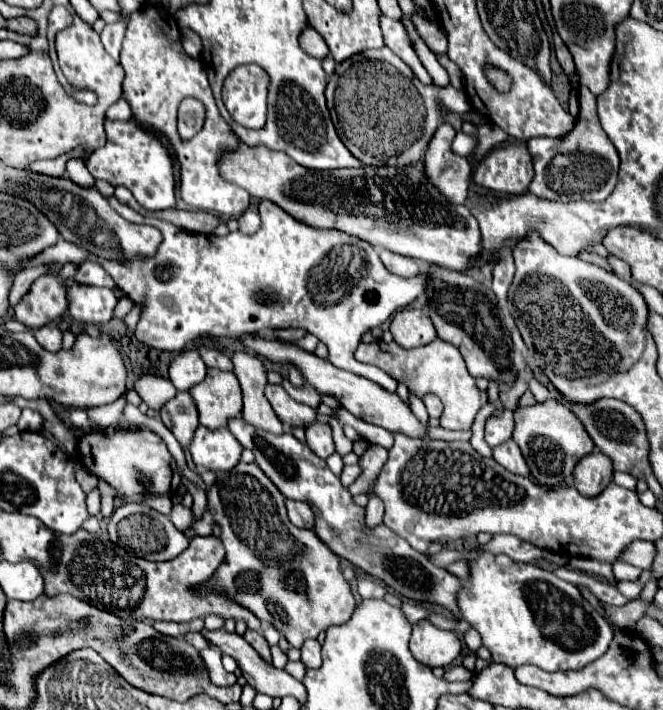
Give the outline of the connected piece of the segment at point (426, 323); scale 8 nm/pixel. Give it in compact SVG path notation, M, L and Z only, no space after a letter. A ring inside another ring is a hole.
M420 309L398 311L390 323L390 333L394 335L394 341L404 349L420 347L436 339L436 329L430 317Z

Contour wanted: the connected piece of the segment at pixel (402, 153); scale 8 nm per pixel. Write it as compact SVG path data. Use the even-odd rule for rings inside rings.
M388 47L368 49L336 65L326 87L326 103L338 137L366 165L410 165L420 161L430 137L442 123L438 103L454 113L470 109L464 91L452 85L444 89L422 85L412 69Z

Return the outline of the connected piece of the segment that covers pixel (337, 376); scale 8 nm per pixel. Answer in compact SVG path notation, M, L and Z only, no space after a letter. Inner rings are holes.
M246 335L244 345L258 353L260 357L268 357L270 361L292 361L300 373L304 375L306 383L310 383L314 389L318 389L322 395L334 395L342 407L346 407L352 415L356 415L358 419L364 419L372 425L378 425L382 429L388 429L390 433L406 433L406 437L414 437L414 439L426 439L428 437L428 427L422 425L414 413L410 411L410 407L396 395L390 393L386 389L382 389L378 383L360 377L356 373L350 371L342 371L338 367L334 367L330 361L316 357L314 353L308 353L292 343L280 343L278 339L264 339L264 337L254 337L254 335Z

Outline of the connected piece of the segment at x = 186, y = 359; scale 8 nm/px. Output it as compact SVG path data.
M184 349L170 361L168 377L178 391L188 391L206 377L206 365L196 349Z

